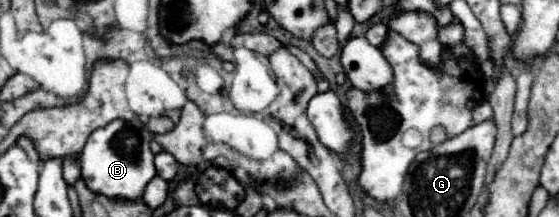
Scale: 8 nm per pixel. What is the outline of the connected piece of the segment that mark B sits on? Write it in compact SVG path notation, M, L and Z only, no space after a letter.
M113 120L107 126L97 128L89 136L79 162L87 186L91 186L95 194L107 194L109 198L141 198L147 182L157 174L147 140L131 122L125 120Z

